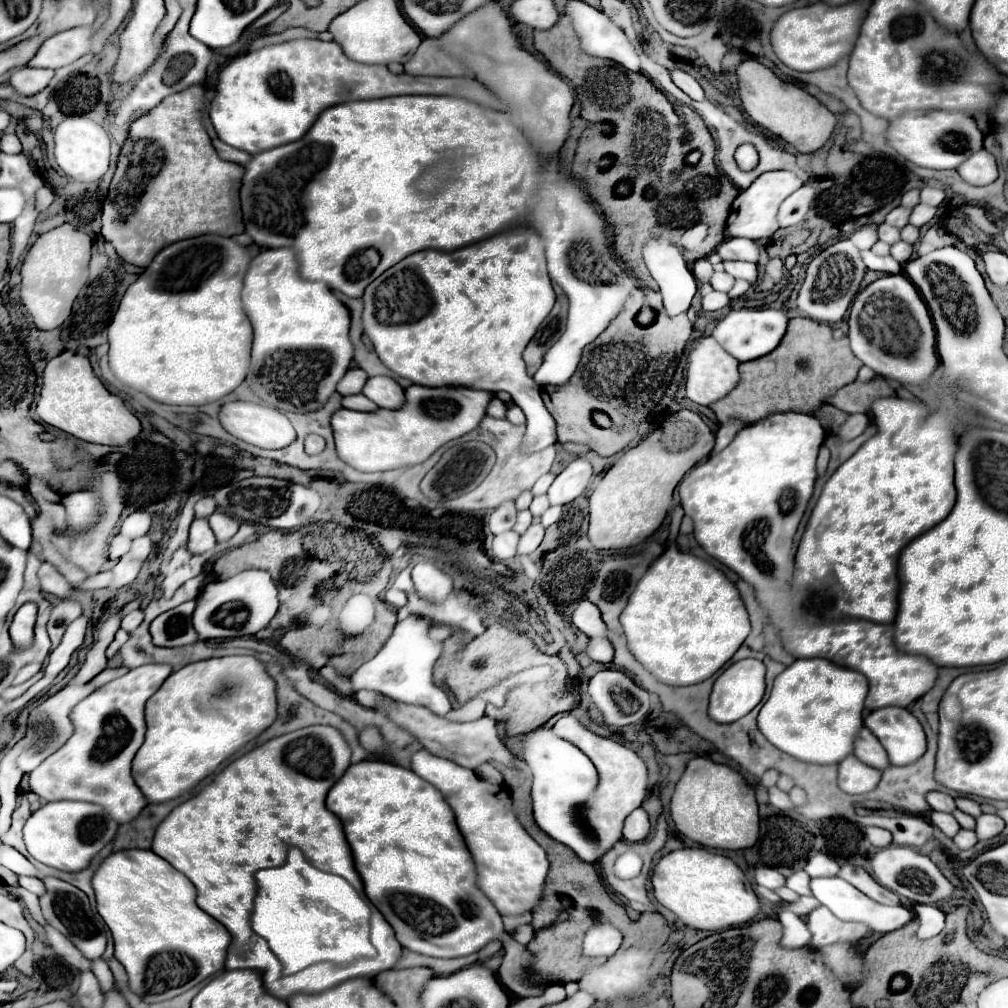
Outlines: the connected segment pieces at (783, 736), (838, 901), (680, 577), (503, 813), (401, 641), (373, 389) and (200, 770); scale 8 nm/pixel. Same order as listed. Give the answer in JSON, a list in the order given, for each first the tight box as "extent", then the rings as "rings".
[{"extent":[758,659,868,765],"rings":[[[796,659],[774,679],[772,693],[758,713],[758,729],[772,745],[800,761],[816,765],[838,765],[854,753],[854,741],[858,739],[858,733],[864,725],[862,711],[866,695],[868,681],[862,677],[862,673],[838,667],[822,659]]]},{"extent":[810,877,914,933],"rings":[[[818,877],[818,879],[812,879],[810,883],[810,889],[814,893],[814,897],[826,905],[838,919],[842,921],[860,921],[860,923],[866,923],[870,925],[872,931],[876,933],[888,933],[888,931],[896,931],[898,927],[910,923],[914,919],[914,913],[906,907],[886,907],[886,905],[880,905],[876,901],[870,901],[870,897],[866,897],[862,891],[858,891],[854,885],[850,885],[848,881],[840,879],[840,877]]]},{"extent":[622,545,750,685],"rings":[[[676,545],[668,547],[638,581],[636,591],[622,611],[622,627],[628,637],[630,653],[646,671],[666,685],[694,685],[708,679],[738,651],[750,633],[746,607],[726,575],[708,561],[678,551]]]},{"extent":[412,749,548,915],"rings":[[[424,749],[412,755],[412,769],[432,783],[452,807],[456,823],[476,863],[478,885],[492,899],[496,909],[502,915],[522,915],[530,911],[540,899],[542,885],[548,875],[548,859],[546,851],[518,823],[506,787],[490,785],[472,769],[454,765],[452,761],[436,757]]]},{"extent":[350,615,452,715],"rings":[[[408,615],[406,619],[398,622],[392,636],[376,653],[376,657],[360,665],[350,675],[352,691],[356,693],[360,689],[372,689],[394,701],[424,705],[438,715],[446,715],[452,709],[448,695],[432,683],[432,667],[442,653],[443,644],[430,637],[430,627],[431,622],[426,617],[418,617],[418,615]]]},{"extent":[362,377,406,409],"rings":[[[370,377],[362,393],[384,409],[400,409],[406,401],[404,389],[392,377]]]},{"extent":[132,655,276,803],"rings":[[[236,655],[190,663],[174,671],[148,699],[146,741],[132,761],[132,777],[148,803],[176,799],[266,731],[276,717],[276,683],[256,657]]]}]

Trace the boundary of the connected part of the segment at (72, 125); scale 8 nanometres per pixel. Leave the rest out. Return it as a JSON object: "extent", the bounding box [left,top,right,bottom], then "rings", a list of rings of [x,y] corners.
{"extent":[54,115,110,181],"rings":[[[84,115],[66,117],[56,127],[54,141],[56,141],[56,149],[54,149],[56,161],[68,177],[72,177],[76,181],[100,181],[104,177],[104,173],[108,171],[110,139],[108,139],[108,133],[92,119],[88,119]]]}

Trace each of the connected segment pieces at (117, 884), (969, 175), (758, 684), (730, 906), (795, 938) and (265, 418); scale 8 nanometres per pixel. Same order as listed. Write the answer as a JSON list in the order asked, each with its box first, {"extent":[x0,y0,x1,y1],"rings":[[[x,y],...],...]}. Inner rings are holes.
[{"extent":[92,849,232,1003],"rings":[[[126,849],[126,851],[112,853],[110,857],[104,859],[104,863],[94,873],[92,887],[96,891],[96,909],[106,921],[106,925],[110,927],[114,937],[114,947],[116,947],[114,955],[124,965],[132,991],[142,999],[148,999],[152,1003],[172,999],[188,991],[190,987],[206,981],[210,975],[218,973],[220,969],[224,969],[226,949],[232,939],[228,929],[222,923],[214,921],[214,917],[206,915],[206,911],[202,911],[196,905],[196,887],[190,881],[186,881],[186,877],[178,869],[174,869],[166,859],[158,857],[154,851]],[[154,957],[160,963],[156,971],[158,973],[156,995],[146,989],[146,971]]]},{"extent":[958,149,998,185],"rings":[[[980,149],[958,167],[958,173],[970,185],[990,185],[998,177],[996,159],[986,149]]]},{"extent":[708,659,764,723],"rings":[[[742,659],[732,663],[714,683],[712,695],[710,695],[710,707],[708,715],[718,723],[734,723],[742,719],[746,713],[750,713],[764,697],[764,663],[758,659]]]},{"extent":[654,847,760,931],"rings":[[[704,847],[670,851],[654,867],[654,895],[658,903],[678,915],[678,919],[702,931],[726,931],[752,921],[760,911],[760,899],[744,871],[726,855],[712,853]]]},{"extent":[778,907,810,947],"rings":[[[782,907],[782,911],[778,913],[778,919],[784,927],[784,937],[782,937],[784,947],[804,947],[810,943],[810,931],[796,913]]]},{"extent":[218,401,296,449],"rings":[[[230,401],[230,403],[222,405],[218,417],[220,417],[222,427],[230,435],[234,435],[234,437],[238,437],[250,445],[262,447],[262,449],[282,449],[296,439],[296,431],[292,427],[290,419],[284,413],[280,413],[278,409],[268,407],[268,405],[248,403],[248,401]]]}]

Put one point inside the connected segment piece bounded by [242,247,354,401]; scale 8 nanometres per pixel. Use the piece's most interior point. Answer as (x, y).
(284, 308)

